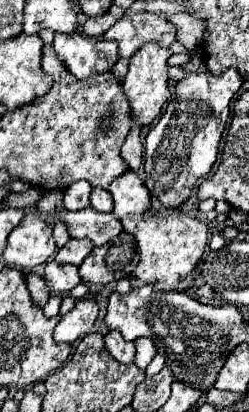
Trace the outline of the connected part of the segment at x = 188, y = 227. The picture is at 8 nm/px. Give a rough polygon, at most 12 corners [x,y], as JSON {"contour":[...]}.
{"contour":[[178,208],[124,218],[134,286],[188,290],[208,226]]}

